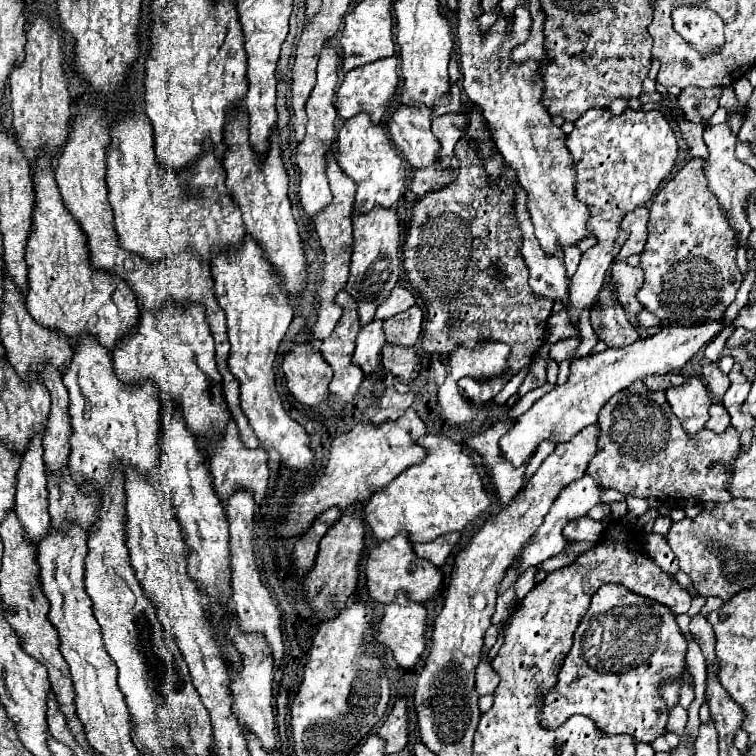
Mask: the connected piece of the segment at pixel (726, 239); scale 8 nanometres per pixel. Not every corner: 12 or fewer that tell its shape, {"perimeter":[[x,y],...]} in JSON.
{"perimeter":[[691,159],[653,199],[639,303],[721,319],[737,239]]}

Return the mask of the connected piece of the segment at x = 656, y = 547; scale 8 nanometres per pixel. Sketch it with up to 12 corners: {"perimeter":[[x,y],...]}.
{"perimeter":[[663,535],[645,537],[647,555],[667,573],[675,575],[679,563]]}

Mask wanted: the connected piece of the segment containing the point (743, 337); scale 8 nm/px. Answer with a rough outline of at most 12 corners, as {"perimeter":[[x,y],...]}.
{"perimeter":[[737,327],[727,339],[727,349],[741,347],[751,341],[751,333]]}

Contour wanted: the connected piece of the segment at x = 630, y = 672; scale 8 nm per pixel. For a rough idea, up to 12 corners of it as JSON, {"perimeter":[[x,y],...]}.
{"perimeter":[[603,585],[539,725],[665,733],[687,641],[669,607]]}

